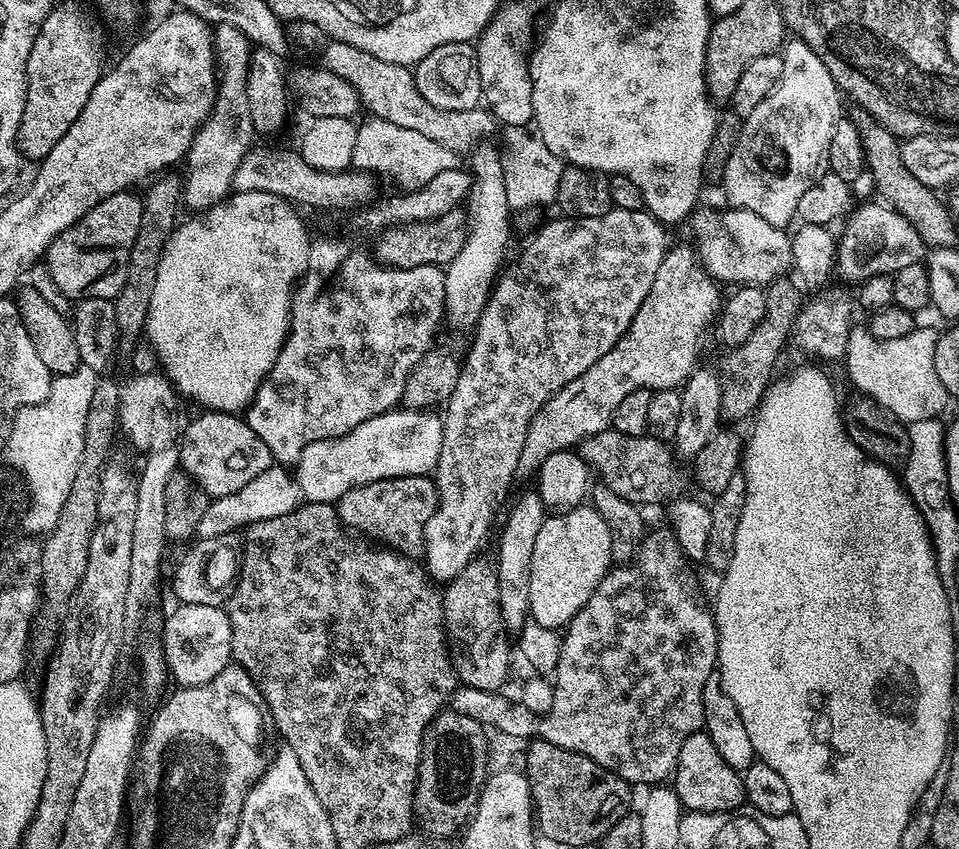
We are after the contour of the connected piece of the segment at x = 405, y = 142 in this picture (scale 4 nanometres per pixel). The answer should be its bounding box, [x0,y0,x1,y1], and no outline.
[351,116,458,190]

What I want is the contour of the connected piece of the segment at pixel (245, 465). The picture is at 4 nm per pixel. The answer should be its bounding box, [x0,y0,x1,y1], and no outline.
[178,410,274,498]

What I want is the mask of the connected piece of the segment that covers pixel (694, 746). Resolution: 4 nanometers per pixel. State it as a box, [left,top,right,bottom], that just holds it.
[674,730,746,812]

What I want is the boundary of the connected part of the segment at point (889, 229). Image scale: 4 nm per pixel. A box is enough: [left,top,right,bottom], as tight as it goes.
[836,202,926,282]

